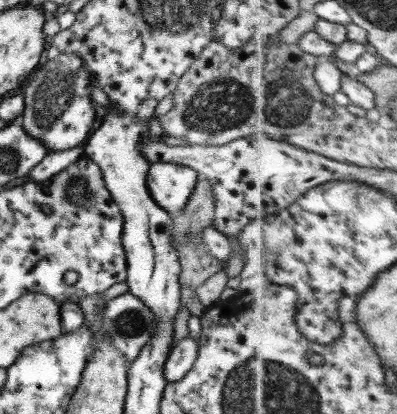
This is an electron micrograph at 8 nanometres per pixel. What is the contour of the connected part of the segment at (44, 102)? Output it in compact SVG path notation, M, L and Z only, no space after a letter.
M57 54L31 74L29 84L20 89L25 105L19 116L23 130L49 151L64 151L83 145L91 133L95 111L89 100L87 84L92 80L75 54Z

